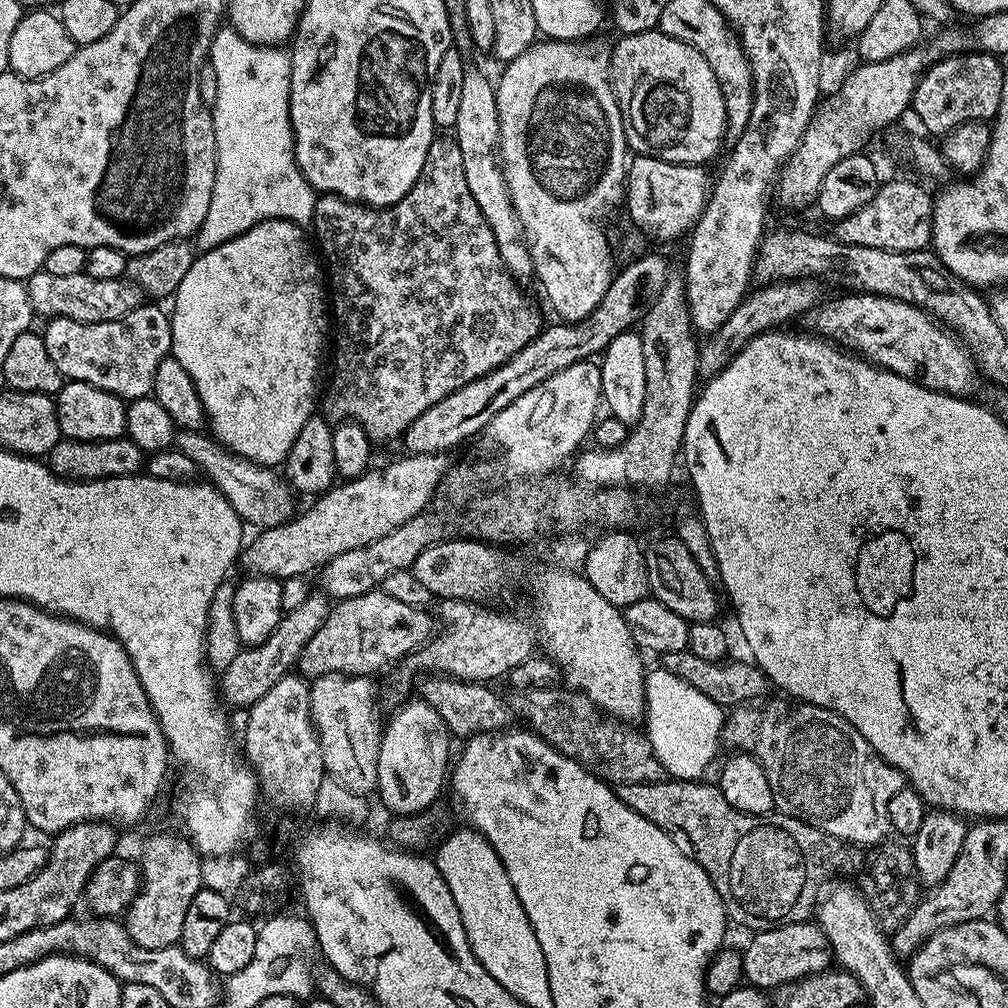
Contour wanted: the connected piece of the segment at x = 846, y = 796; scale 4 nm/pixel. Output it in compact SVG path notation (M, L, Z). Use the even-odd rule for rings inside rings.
M780 698L784 700L768 700L761 699L759 702L749 702L733 707L727 713L724 722L724 731L722 733L722 744L725 749L735 750L737 753L745 756L752 756L760 763L762 770L766 770L766 778L770 782L770 790L774 794L774 802L776 808L783 815L793 816L802 822L806 822L810 826L814 826L818 830L822 830L828 836L834 836L837 840L852 844L876 844L884 835L890 832L890 798L894 798L894 794L898 794L898 790L902 790L906 786L904 775L894 766L890 766L885 760L878 755L870 746L870 742L866 742L866 738L862 738L862 734L858 734L858 730L846 718L842 718L836 712L831 712L825 708L819 708L813 704L805 704L803 702L793 702L788 698Z

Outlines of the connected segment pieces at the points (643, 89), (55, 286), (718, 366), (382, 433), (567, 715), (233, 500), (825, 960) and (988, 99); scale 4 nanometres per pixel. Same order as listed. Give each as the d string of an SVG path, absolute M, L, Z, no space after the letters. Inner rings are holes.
M659 30L651 32L630 32L619 37L621 40L610 48L610 75L612 78L612 89L616 92L616 97L620 103L620 112L624 116L624 136L628 139L628 147L633 153L642 156L653 156L662 158L666 162L675 164L698 164L707 165L707 160L712 160L719 154L720 148L725 147L724 131L726 130L726 102L722 102L722 90L718 86L718 78L714 78L714 70L710 70L710 62L694 50L686 42L678 38L670 38L666 33Z
M41 270L26 281L26 287L37 317L61 316L87 324L121 320L127 312L140 307L146 300L138 285L127 278L90 278L83 271L78 274L50 274Z
M805 278L803 280L777 280L763 286L756 286L749 291L744 300L718 326L718 330L707 337L708 340L698 350L698 372L701 377L711 378L717 376L733 358L741 352L752 339L762 332L775 329L777 326L784 326L787 320L792 320L807 315L810 309L821 303L820 296L821 281L816 278Z
M440 134L433 139L426 154L426 162L422 166L420 180L414 182L412 189L397 204L392 204L389 208L369 208L367 204L355 200L320 194L316 197L311 227L316 228L314 240L319 251L328 255L326 272L330 277L330 308L334 313L335 327L336 324L340 327L340 337L336 340L336 369L332 372L332 385L329 388L327 385L326 395L322 400L322 412L324 408L323 415L332 422L352 420L355 424L360 424L362 430L366 430L366 434L374 442L399 441L407 428L435 403L442 402L460 387L502 366L542 331L539 314L532 309L531 302L520 293L521 285L514 282L505 268L498 254L498 242L494 242L494 230L490 230L482 210L478 210L478 202L474 202L474 194L470 194L470 186L466 186L466 170L462 170L462 150L458 150L458 142L451 135Z
M559 687L551 688L515 688L507 693L508 708L515 717L526 721L525 725L536 735L559 753L578 762L588 771L613 785L618 784L646 784L661 780L665 777L665 771L658 762L650 746L647 735L643 731L636 731L629 723L617 720L609 716L603 709L597 707L587 695L573 696L572 693L558 690Z
M193 428L179 429L174 441L174 447L176 451L186 454L186 458L193 460L201 473L205 472L205 474L209 476L205 477L207 477L213 487L216 487L223 493L224 497L230 502L230 506L234 506L234 510L240 515L240 519L245 525L251 526L251 524L253 524L253 526L256 527L256 530L263 530L266 528L273 528L279 524L287 524L289 520L293 519L293 489L289 487L285 477L281 475L275 467L267 464L256 464L252 460L246 459L245 456L235 456L229 448L226 448L223 444L217 442L211 435L202 435L204 434L201 431Z
M816 922L783 924L777 928L757 931L753 936L756 937L749 942L748 949L744 948L742 952L742 976L754 988L775 990L786 982L825 971L834 960L828 939Z
M971 51L937 60L925 72L914 90L911 111L916 112L920 124L933 137L940 138L958 126L993 119L1006 86L1004 68L991 52Z

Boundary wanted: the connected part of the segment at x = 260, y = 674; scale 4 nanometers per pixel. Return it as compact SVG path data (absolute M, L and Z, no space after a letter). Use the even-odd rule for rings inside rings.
M310 594L306 598L306 602L302 602L302 606L298 606L298 610L290 610L284 614L278 622L278 626L274 626L274 634L270 634L270 638L265 644L241 647L238 658L234 658L234 662L230 662L230 666L226 666L226 670L219 673L219 699L229 709L247 710L251 708L254 702L258 702L258 698L262 698L262 694L266 694L266 690L270 690L270 686L274 686L274 682L289 675L299 665L300 654L306 646L306 642L310 642L310 638L314 638L318 626L322 626L322 622L326 622L329 607L329 597L323 594L317 594L317 596Z

